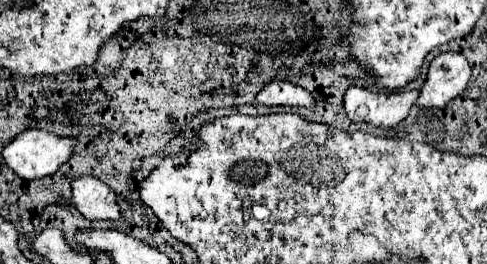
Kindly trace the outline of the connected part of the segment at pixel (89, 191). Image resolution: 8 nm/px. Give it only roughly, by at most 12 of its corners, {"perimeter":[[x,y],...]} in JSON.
{"perimeter":[[93,176],[73,180],[87,220],[119,220],[115,192]]}

